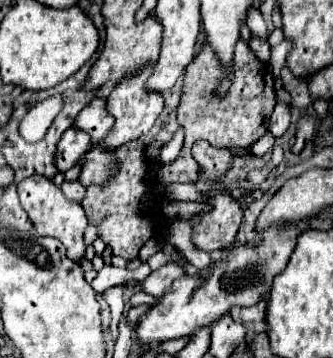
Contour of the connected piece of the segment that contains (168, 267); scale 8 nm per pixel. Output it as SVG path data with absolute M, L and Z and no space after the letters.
M168 261L166 265L162 265L160 269L152 271L152 273L144 279L142 289L144 289L146 293L154 295L154 297L162 297L162 295L172 287L172 283L174 283L176 279L184 277L184 275L186 275L186 271L184 271L184 267L182 267L180 263Z

